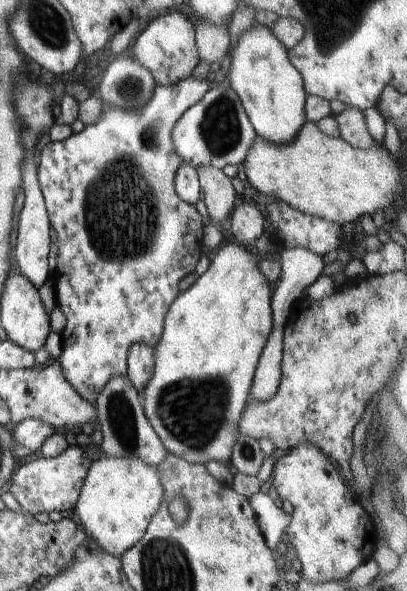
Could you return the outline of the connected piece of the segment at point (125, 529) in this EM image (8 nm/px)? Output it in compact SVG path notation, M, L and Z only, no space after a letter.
M105 457L91 463L74 509L88 537L107 554L120 558L141 541L161 499L163 489L155 467L139 457Z

